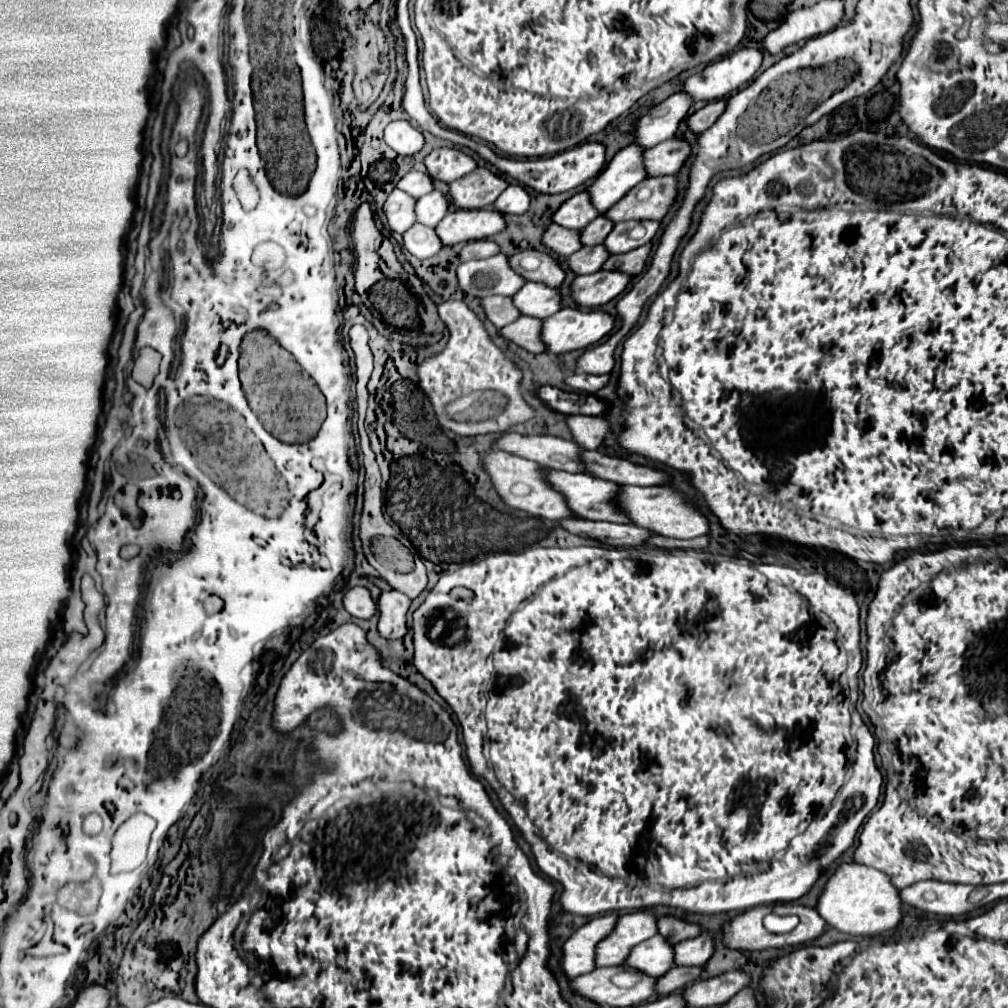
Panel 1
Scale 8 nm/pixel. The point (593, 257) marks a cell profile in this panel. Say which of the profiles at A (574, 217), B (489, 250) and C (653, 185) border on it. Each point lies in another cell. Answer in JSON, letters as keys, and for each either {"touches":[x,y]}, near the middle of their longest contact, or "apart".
{"A":"apart","B":"apart","C":"apart"}

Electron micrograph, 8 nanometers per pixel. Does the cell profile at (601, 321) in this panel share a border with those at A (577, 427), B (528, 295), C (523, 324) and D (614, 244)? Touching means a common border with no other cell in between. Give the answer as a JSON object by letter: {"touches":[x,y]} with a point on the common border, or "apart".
{"A":"apart","B":{"touches":[553,314]},"C":{"touches":[542,337]},"D":"apart"}

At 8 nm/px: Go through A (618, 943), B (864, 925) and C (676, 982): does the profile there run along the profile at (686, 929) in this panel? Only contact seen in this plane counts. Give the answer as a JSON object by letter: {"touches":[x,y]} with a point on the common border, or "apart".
{"A":{"touches":[657,925]},"B":"apart","C":"apart"}

